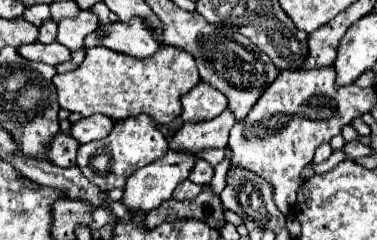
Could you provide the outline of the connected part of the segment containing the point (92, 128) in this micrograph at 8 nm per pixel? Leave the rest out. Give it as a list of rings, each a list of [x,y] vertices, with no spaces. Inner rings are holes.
[[[91,115],[91,117],[83,117],[77,123],[73,123],[69,135],[75,137],[83,145],[83,143],[89,143],[89,141],[107,137],[113,125],[115,125],[115,121],[105,117],[105,115]]]

